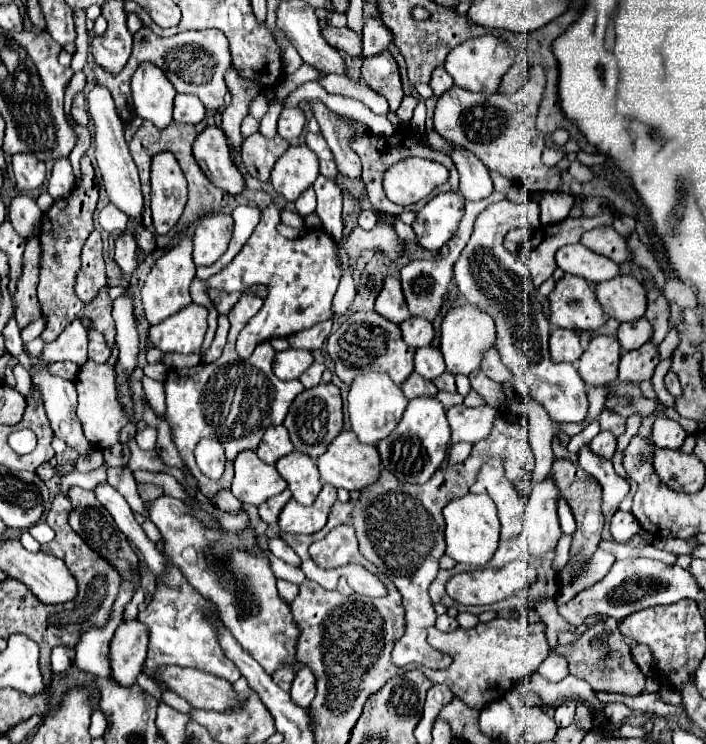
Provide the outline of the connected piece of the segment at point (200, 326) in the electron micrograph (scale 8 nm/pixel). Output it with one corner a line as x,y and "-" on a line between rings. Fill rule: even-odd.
190,303
184,311
150,327
150,341
164,353
198,353
206,335
208,309

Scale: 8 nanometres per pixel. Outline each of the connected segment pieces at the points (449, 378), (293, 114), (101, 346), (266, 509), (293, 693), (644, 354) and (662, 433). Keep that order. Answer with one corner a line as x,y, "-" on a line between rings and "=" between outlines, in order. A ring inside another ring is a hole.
442,373
440,377
436,377
436,379
432,379
432,383
440,389
440,391
456,391
456,387
454,387
454,375
450,375
450,373
=
298,107
284,109
280,113
280,119
278,119
278,135
286,141
296,141
302,133
304,125
306,125
304,113
=
82,317
80,319
86,327
88,327
88,359
92,359
94,363
106,363
106,359
110,357
110,349
104,341
104,337
92,327
92,321
=
284,489
282,493
270,497
268,501
264,501
264,503
258,507
260,517
262,517
266,523
276,523
276,521
278,521
278,515
280,515
280,511
282,511
282,507
284,507
290,499
292,499
290,489
=
300,667
296,671
296,679
292,683
292,689
290,689
290,697
296,705
308,709
312,699
316,695
316,677
312,675
312,671
308,667
=
644,343
640,349
628,351
620,359
618,367
618,379
630,381
630,383
642,383
648,381
658,365
658,351
656,345
=
656,417
652,425
652,443
656,447
680,449
684,439
686,439
686,431
676,421
666,419
666,417

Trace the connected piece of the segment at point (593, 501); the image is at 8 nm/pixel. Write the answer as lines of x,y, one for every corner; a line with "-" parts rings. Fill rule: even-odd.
556,459
554,465
552,465
552,477
554,477
554,483
556,483
560,495
568,501
572,515
576,519
576,525
578,525
576,533
574,533
572,547
570,547
570,557
574,557
574,559
578,559
578,555
590,557
600,543
600,533
602,533
602,527
604,527
604,517
602,517
602,511
600,511
602,489
596,483
596,479
592,479
592,475
582,471
570,459

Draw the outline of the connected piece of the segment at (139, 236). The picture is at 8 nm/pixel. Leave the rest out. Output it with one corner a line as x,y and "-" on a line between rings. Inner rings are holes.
142,223
136,225
134,239
136,239
136,245
138,245
138,263
142,263
148,257
148,253
156,249
156,241
154,235

